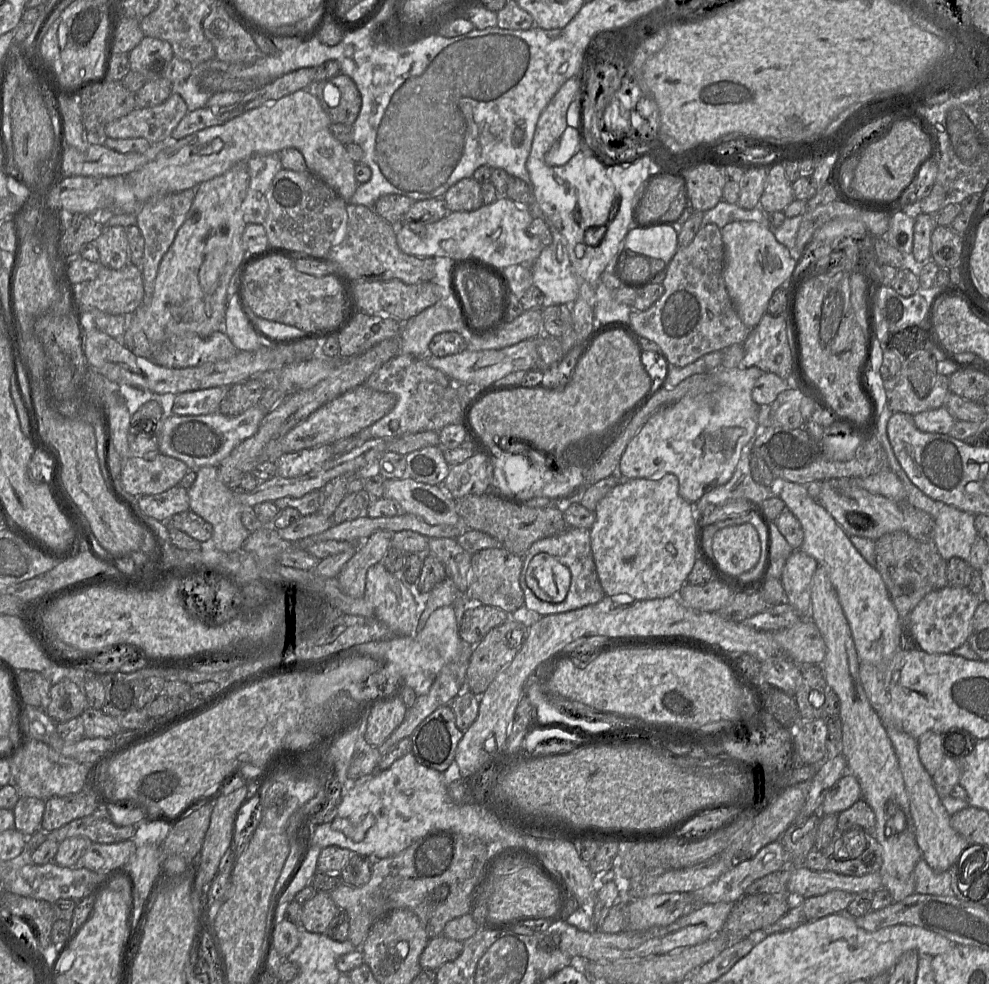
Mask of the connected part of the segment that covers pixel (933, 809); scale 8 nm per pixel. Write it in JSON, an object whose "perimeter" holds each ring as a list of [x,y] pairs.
{"perimeter":[[[886,726],[886,732],[895,750],[903,776],[910,812],[915,824],[916,842],[922,858],[935,872],[947,871],[969,846],[969,842],[952,828],[951,816],[942,805],[933,777],[926,771],[919,758],[918,740],[894,726]]]}

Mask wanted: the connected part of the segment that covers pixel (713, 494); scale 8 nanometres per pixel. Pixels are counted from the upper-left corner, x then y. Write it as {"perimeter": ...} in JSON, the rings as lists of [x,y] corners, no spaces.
{"perimeter":[[[751,441],[744,446],[740,459],[731,479],[724,485],[708,490],[696,504],[693,504],[696,513],[696,523],[699,532],[699,552],[702,560],[704,524],[703,511],[714,509],[716,506],[728,500],[746,500],[752,505],[760,507],[760,504],[771,498],[772,490],[768,486],[757,483],[751,476],[749,459],[751,456]]]}

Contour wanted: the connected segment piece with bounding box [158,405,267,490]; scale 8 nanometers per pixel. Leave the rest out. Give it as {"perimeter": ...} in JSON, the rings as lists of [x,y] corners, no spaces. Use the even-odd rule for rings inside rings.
{"perimeter":[[[259,405],[248,408],[236,416],[227,416],[220,412],[202,415],[165,416],[160,422],[159,452],[183,461],[189,471],[179,485],[189,489],[196,479],[196,472],[203,466],[218,466],[233,449],[245,439],[254,435],[265,413]]]}

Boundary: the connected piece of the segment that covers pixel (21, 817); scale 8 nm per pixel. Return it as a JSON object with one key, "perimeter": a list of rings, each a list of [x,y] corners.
{"perimeter":[[[21,796],[13,811],[14,828],[26,837],[37,833],[40,830],[45,809],[45,800]]]}

